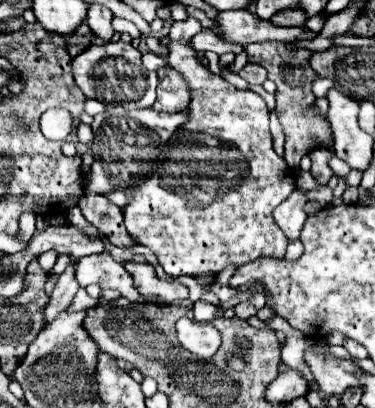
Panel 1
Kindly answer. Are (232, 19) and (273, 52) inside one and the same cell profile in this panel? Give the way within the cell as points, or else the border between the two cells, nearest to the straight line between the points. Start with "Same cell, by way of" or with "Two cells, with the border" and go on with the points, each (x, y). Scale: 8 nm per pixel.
Two cells, with the border (244, 47), (252, 43), (265, 43), (268, 41), (277, 41), (287, 45)

